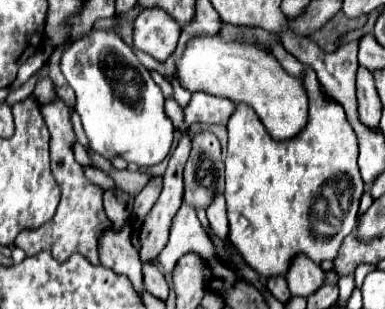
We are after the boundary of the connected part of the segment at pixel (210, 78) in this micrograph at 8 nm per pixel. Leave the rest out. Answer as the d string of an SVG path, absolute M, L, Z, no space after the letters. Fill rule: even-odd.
M218 34L192 38L176 64L176 74L190 92L214 92L216 96L226 96L234 102L252 106L274 140L296 136L308 120L308 96L302 80L286 74L272 54L266 54L254 44L226 42Z

